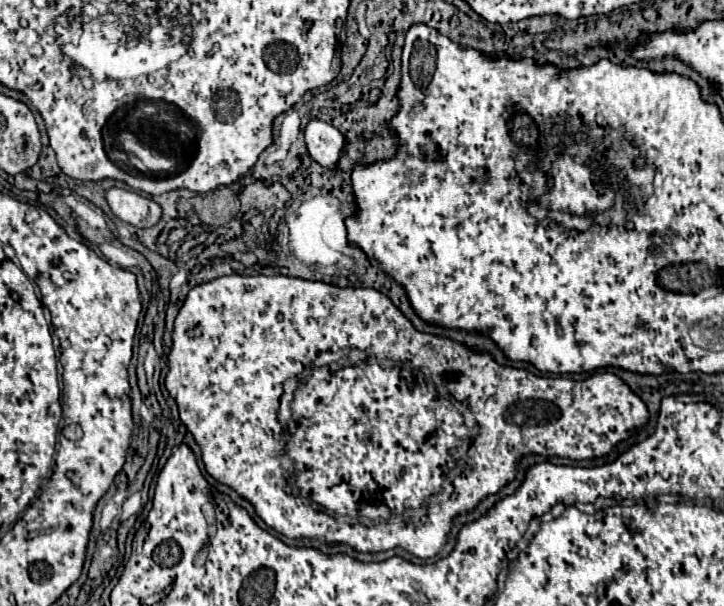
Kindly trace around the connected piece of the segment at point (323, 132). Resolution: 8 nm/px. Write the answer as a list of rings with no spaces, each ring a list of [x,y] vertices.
[[[313,119],[305,129],[305,143],[309,155],[323,167],[335,169],[343,151],[345,151],[345,135],[337,131],[333,125]]]

